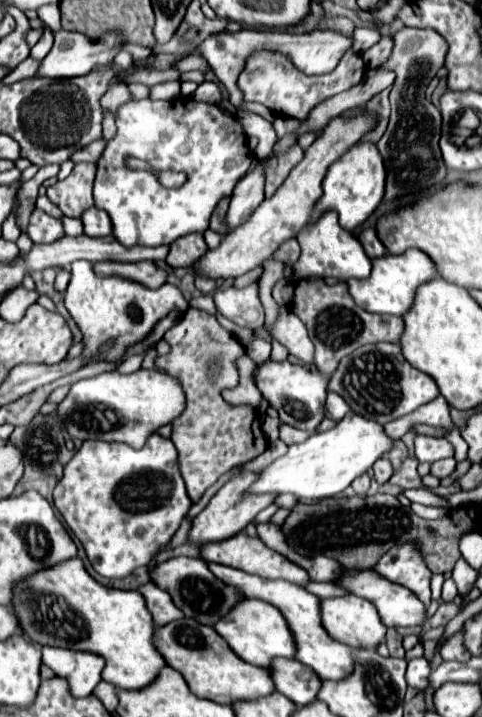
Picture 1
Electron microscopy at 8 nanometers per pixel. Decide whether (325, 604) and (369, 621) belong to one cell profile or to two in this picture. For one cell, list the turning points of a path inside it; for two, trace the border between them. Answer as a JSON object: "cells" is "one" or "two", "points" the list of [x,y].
{"cells":"one","points":[[347,613]]}

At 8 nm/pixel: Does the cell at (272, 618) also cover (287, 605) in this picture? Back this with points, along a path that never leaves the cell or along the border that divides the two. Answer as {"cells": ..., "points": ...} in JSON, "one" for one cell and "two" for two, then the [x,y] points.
{"cells":"two","points":[[243,598],[261,599],[273,605],[282,613],[288,624],[288,629],[292,632],[293,640],[296,642],[294,658]]}

